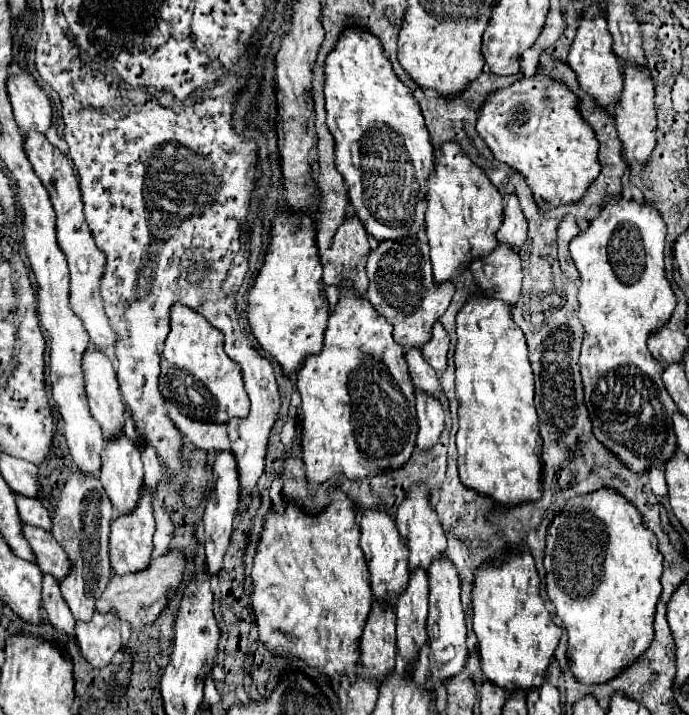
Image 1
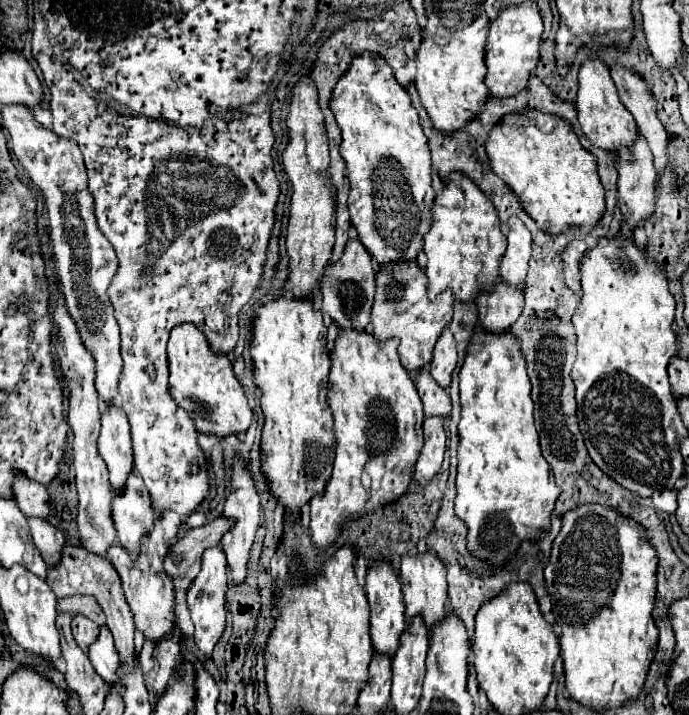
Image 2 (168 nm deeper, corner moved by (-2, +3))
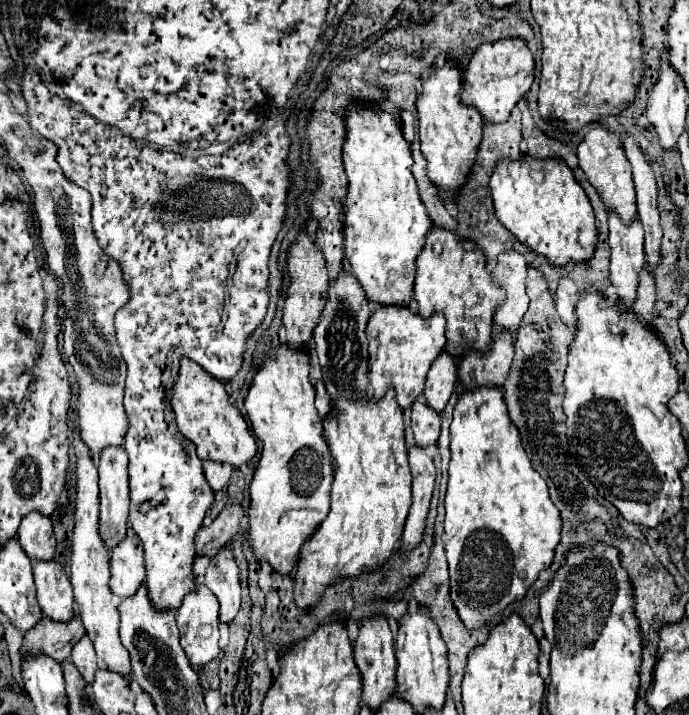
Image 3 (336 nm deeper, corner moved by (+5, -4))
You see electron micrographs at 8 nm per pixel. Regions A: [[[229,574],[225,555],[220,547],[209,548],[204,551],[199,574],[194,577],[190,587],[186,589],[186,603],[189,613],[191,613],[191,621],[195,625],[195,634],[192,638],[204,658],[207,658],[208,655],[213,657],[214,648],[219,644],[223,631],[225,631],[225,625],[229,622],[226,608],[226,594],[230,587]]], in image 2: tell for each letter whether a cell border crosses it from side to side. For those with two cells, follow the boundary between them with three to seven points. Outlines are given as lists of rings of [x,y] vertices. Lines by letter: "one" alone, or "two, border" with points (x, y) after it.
A: one

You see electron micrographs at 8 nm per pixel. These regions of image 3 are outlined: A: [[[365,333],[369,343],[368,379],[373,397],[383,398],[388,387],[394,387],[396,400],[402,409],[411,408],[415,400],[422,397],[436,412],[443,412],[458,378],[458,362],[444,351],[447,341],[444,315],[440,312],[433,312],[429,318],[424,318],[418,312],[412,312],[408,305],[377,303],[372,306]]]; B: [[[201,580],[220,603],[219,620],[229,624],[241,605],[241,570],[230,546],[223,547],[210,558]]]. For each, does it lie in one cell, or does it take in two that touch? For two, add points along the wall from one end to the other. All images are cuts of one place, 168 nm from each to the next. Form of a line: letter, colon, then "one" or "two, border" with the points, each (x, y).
A: two, border (443, 351), (431, 362), (428, 368), (422, 396)
B: one

